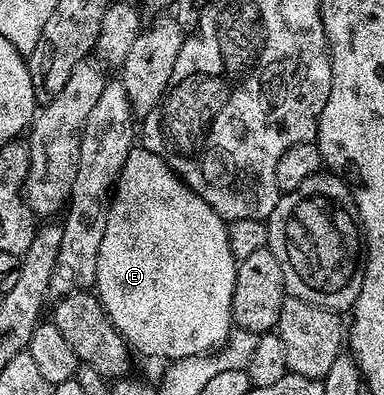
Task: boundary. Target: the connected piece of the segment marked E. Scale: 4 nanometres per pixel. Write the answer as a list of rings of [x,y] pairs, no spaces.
[[[136,146],[128,154],[128,162],[124,162],[124,170],[120,174],[118,184],[114,187],[114,194],[108,210],[108,226],[104,230],[104,242],[100,242],[100,254],[96,258],[96,295],[102,304],[102,309],[114,323],[114,329],[125,338],[135,353],[143,352],[146,356],[163,356],[166,362],[188,358],[192,355],[207,355],[221,349],[230,336],[232,329],[232,294],[236,286],[238,261],[232,254],[232,246],[228,242],[228,224],[194,193],[179,176],[170,169],[168,162],[146,148]]]

